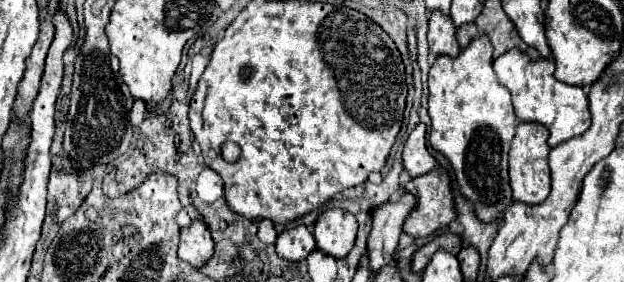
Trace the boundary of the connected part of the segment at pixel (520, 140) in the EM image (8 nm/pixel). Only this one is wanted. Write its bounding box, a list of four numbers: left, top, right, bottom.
[510,124,550,204]

